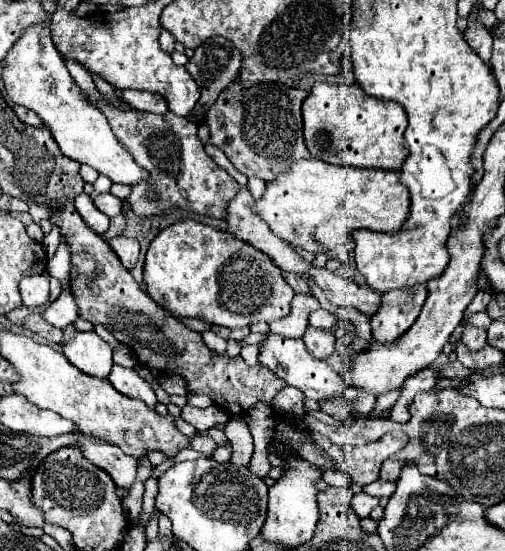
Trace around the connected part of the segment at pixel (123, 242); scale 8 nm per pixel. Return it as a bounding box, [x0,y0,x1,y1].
[109,236,139,270]

